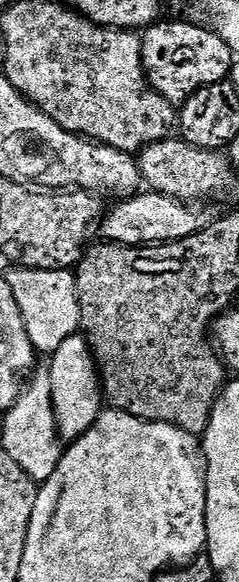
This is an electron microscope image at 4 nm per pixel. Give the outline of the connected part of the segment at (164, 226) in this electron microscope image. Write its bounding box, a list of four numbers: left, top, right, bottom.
[99,190,214,247]

